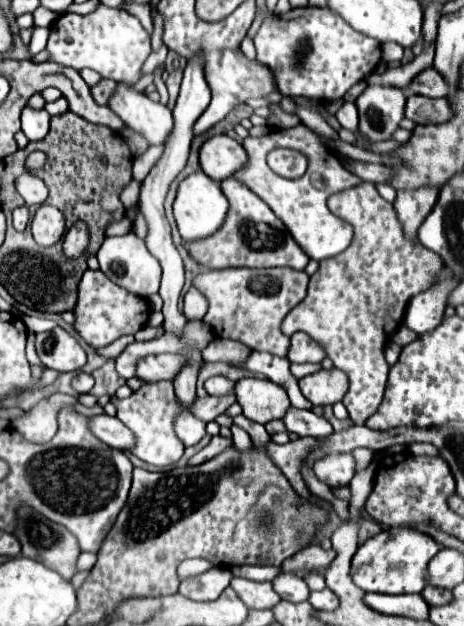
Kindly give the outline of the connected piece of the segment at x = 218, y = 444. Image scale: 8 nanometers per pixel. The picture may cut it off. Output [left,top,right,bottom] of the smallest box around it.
[188,436,232,466]

